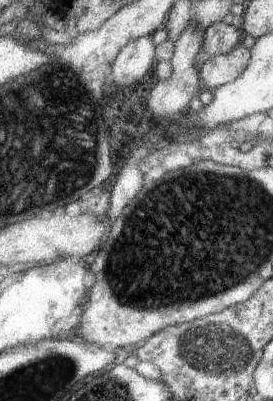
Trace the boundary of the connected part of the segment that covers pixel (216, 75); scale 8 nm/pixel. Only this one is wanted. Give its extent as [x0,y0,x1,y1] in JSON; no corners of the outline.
[197,44,249,92]

